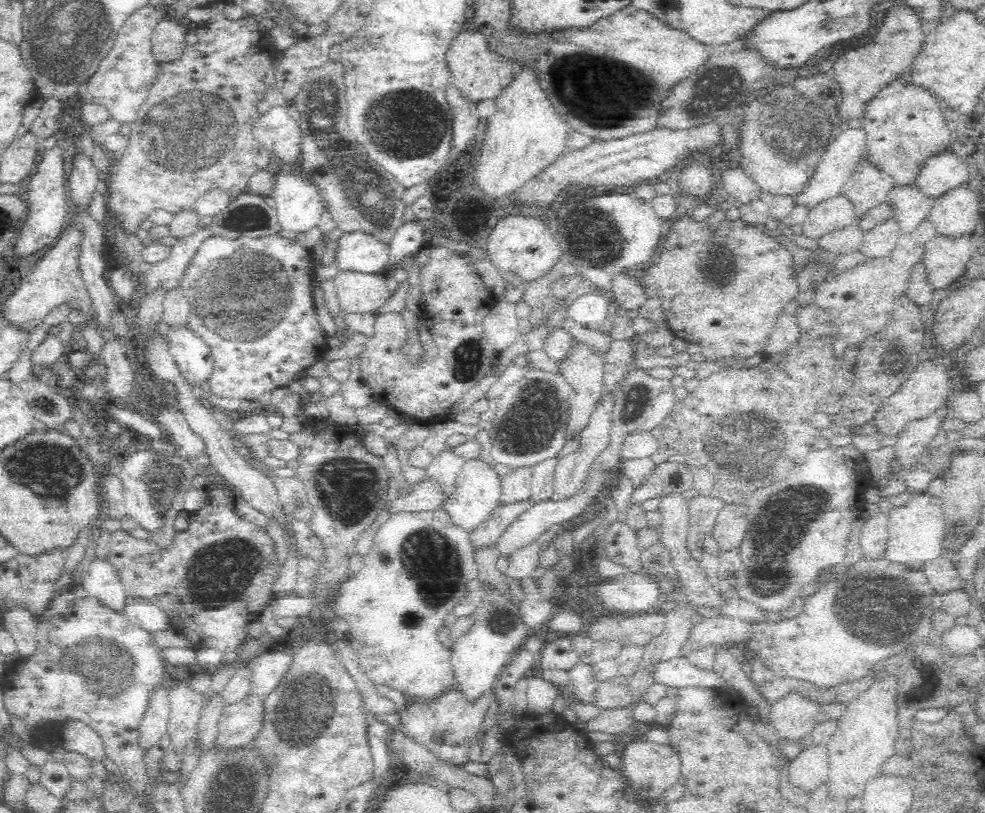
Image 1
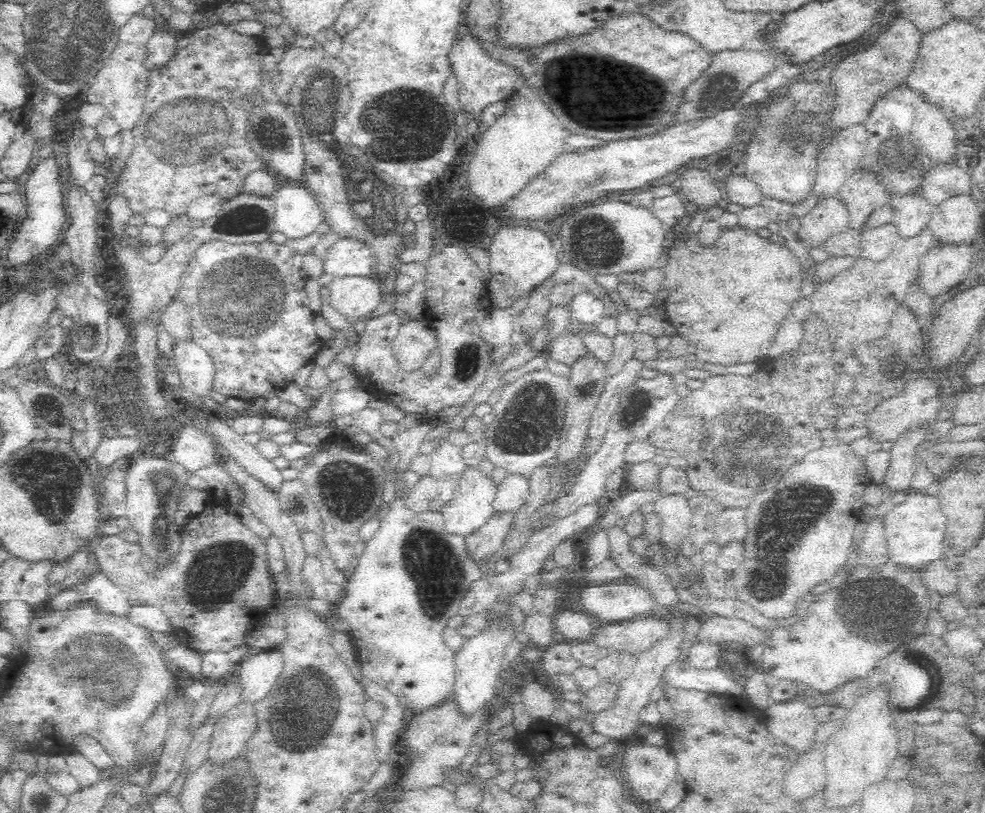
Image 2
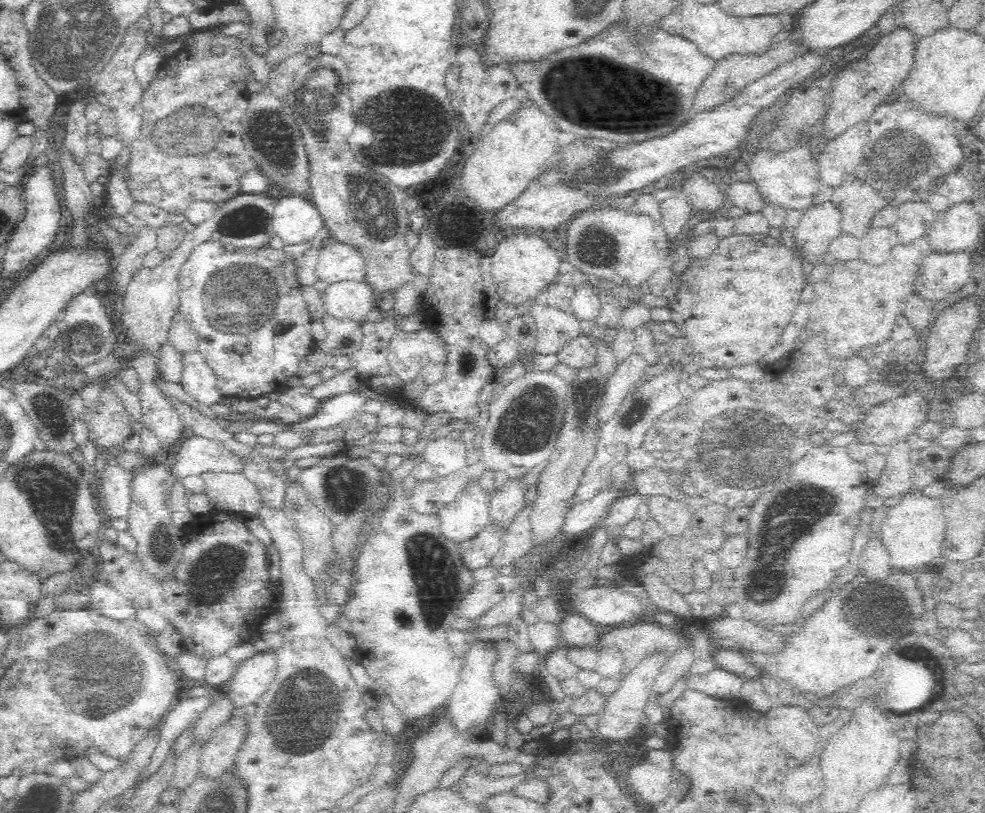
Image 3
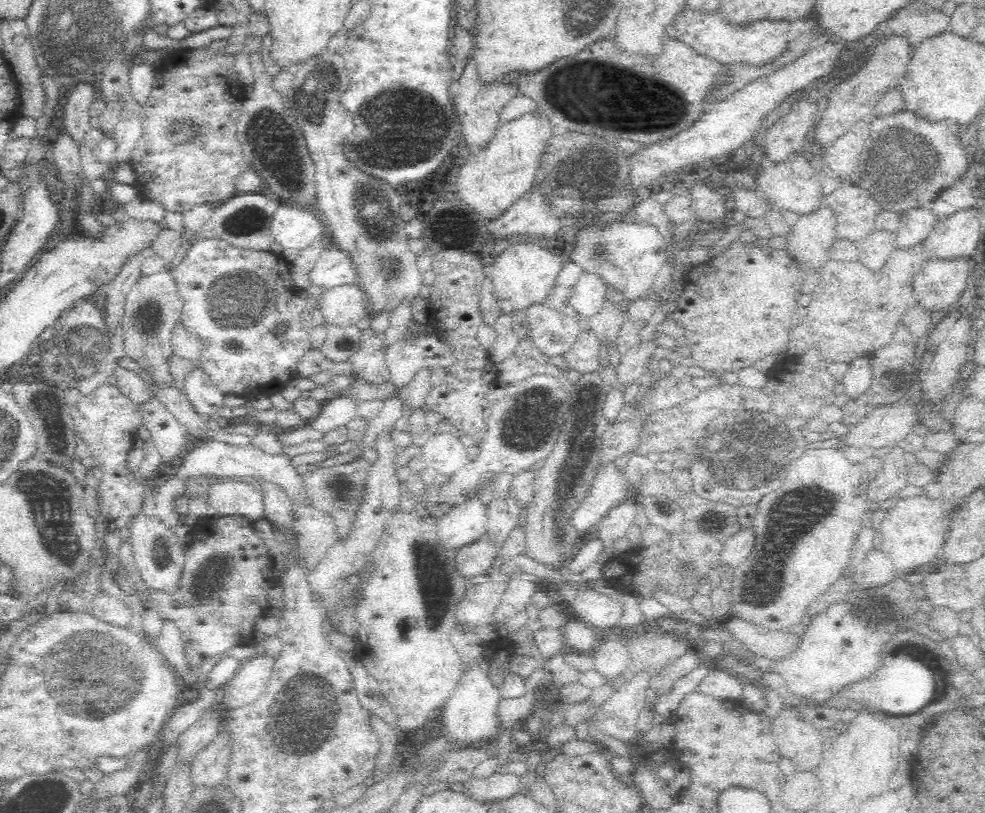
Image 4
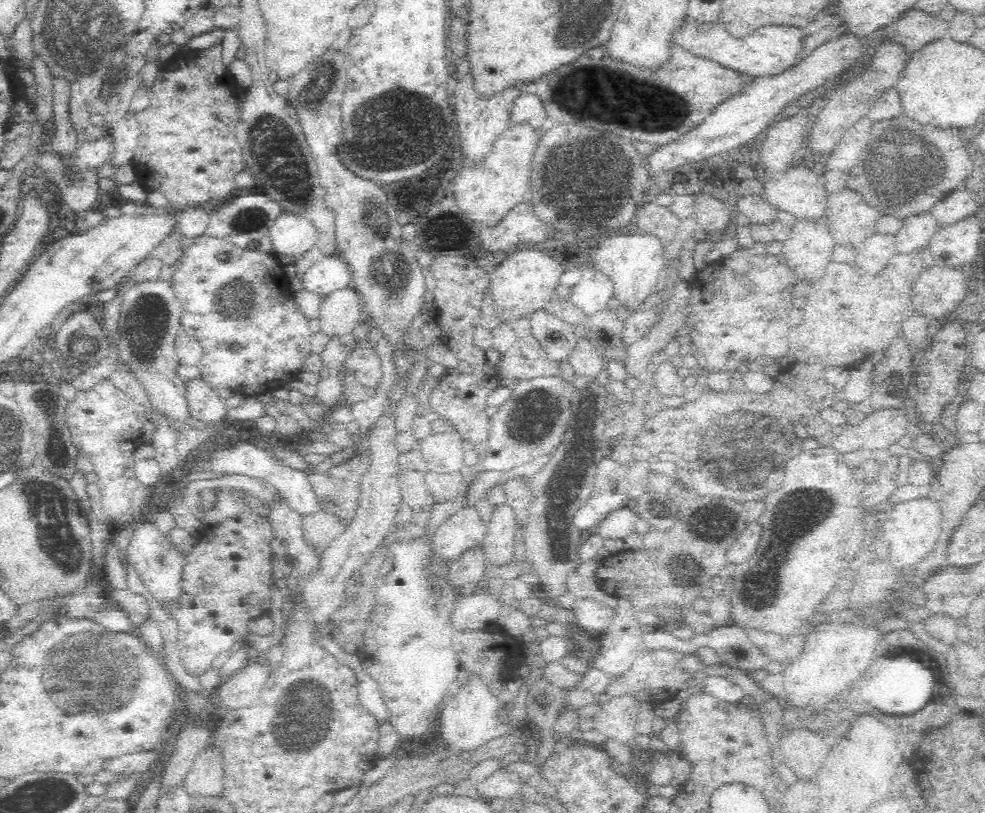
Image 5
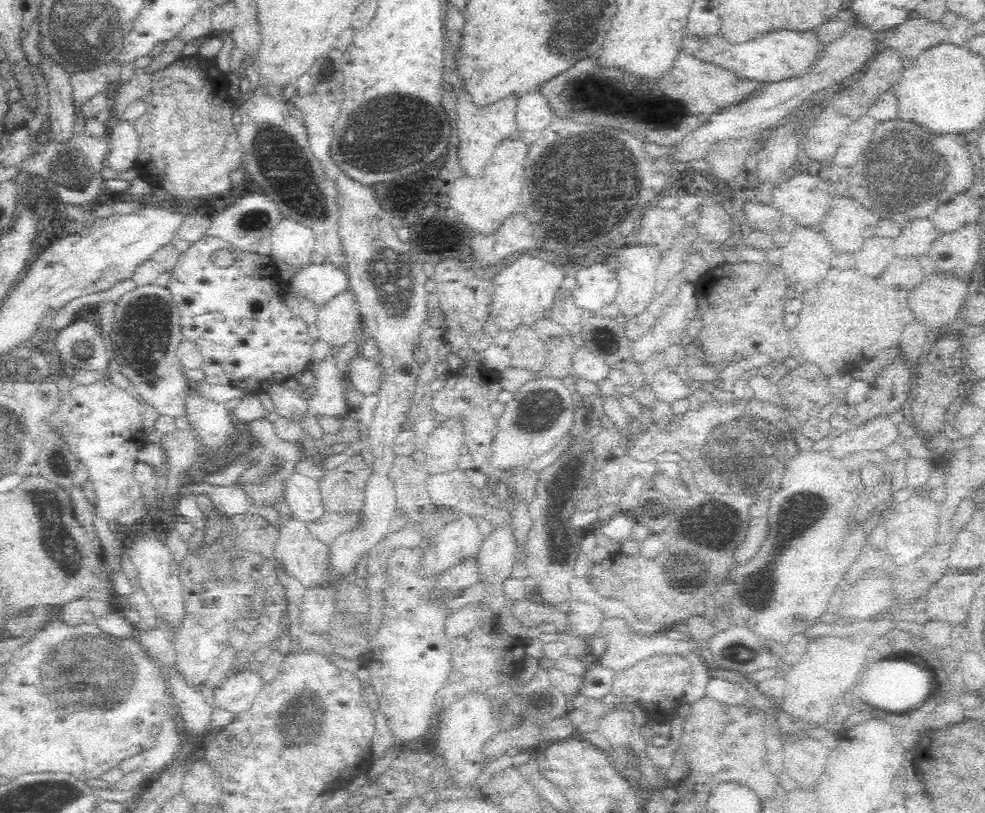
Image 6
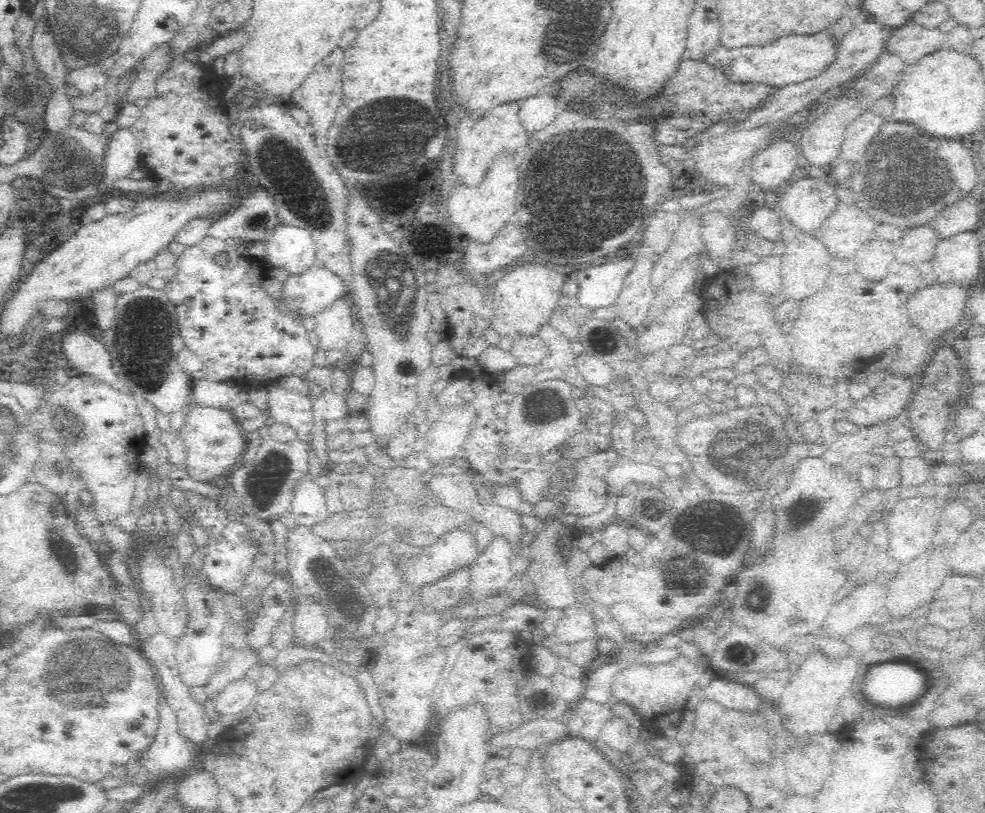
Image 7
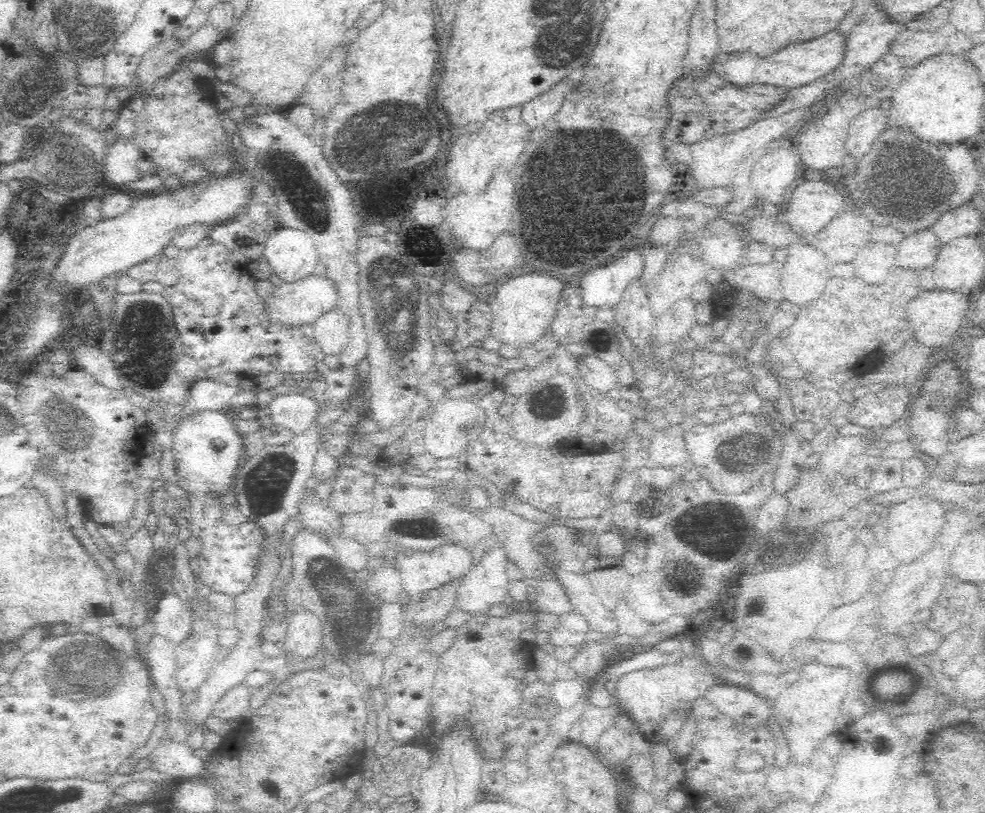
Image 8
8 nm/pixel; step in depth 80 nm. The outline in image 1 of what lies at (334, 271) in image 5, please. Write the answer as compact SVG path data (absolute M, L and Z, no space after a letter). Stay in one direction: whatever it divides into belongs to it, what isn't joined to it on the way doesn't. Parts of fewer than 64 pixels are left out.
M343 234L338 239L332 269L339 272L360 272L364 274L382 274L389 255L373 240L372 236L361 234Z

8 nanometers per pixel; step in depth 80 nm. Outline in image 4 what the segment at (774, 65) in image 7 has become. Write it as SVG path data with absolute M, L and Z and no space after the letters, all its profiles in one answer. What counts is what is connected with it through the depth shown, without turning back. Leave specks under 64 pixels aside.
M684 10L678 20L666 28L666 34L678 42L684 42L696 54L704 54L722 64L746 64L754 68L762 68L774 64L779 58L787 55L791 50L790 24L786 22L760 22L746 30L734 30L728 26L720 16L710 14L702 16L690 10Z

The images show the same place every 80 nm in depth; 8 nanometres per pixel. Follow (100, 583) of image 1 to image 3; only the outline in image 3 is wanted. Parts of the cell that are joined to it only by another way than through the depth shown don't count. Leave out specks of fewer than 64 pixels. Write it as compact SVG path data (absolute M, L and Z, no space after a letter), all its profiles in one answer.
M105 583L92 585L88 592L91 595L90 608L96 610L104 618L112 620L130 620L132 614L135 614L133 604L124 598L116 589Z

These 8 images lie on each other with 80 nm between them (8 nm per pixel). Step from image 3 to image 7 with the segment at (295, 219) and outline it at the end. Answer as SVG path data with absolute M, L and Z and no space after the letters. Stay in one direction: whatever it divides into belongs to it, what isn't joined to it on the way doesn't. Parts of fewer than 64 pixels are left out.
M280 223L265 249L264 263L274 266L272 272L278 276L278 270L284 270L288 276L300 276L314 264L317 246L308 230L302 230Z

